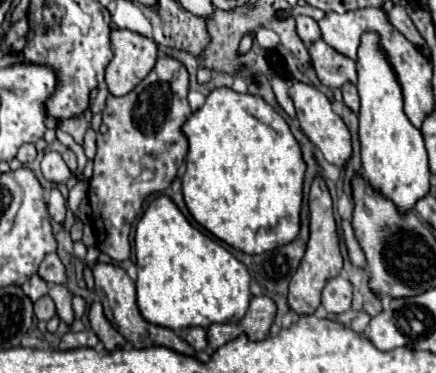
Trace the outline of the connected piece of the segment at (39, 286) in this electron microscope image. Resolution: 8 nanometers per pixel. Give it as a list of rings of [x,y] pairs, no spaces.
[[[34,274],[34,276],[22,286],[22,290],[24,290],[24,294],[28,294],[28,296],[32,298],[32,302],[34,302],[34,300],[42,298],[44,294],[48,294],[50,286],[48,286],[48,282],[44,282],[38,274]]]

